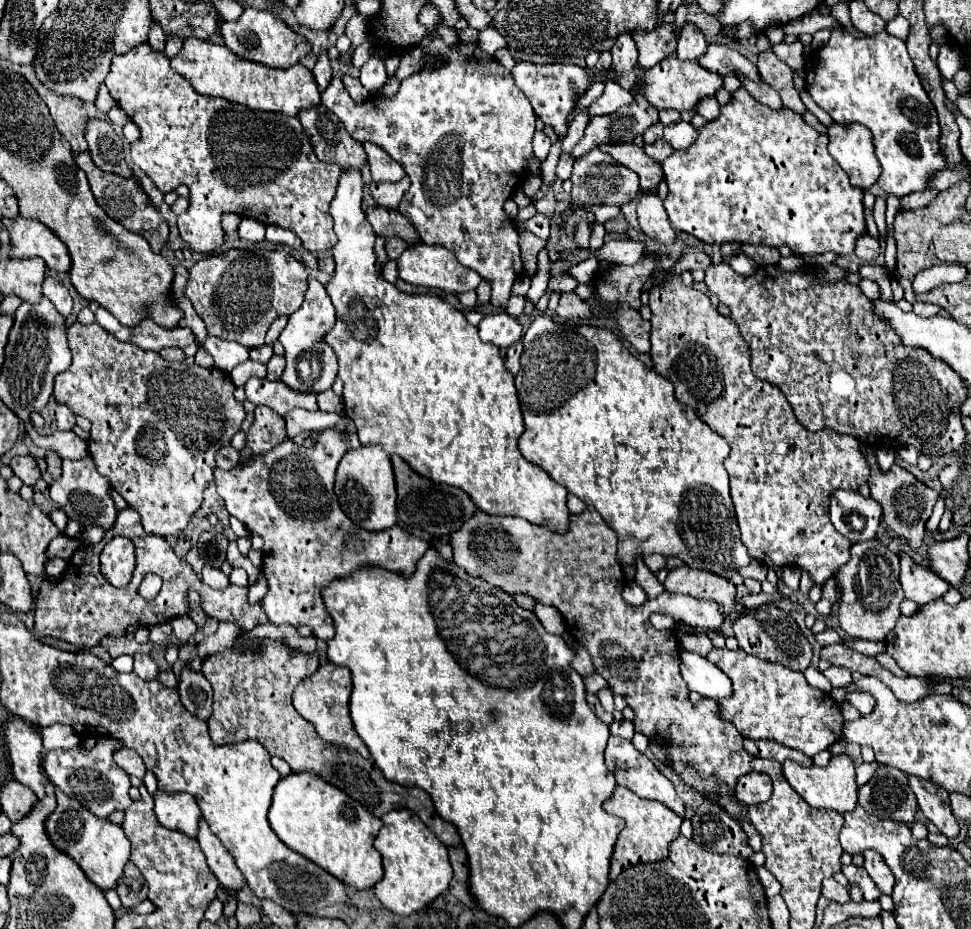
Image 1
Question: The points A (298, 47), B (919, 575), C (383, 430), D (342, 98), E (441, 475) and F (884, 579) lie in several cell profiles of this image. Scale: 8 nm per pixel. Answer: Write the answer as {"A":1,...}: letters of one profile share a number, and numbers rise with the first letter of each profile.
{"A":1,"B":2,"C":3,"D":4,"E":3,"F":5}

